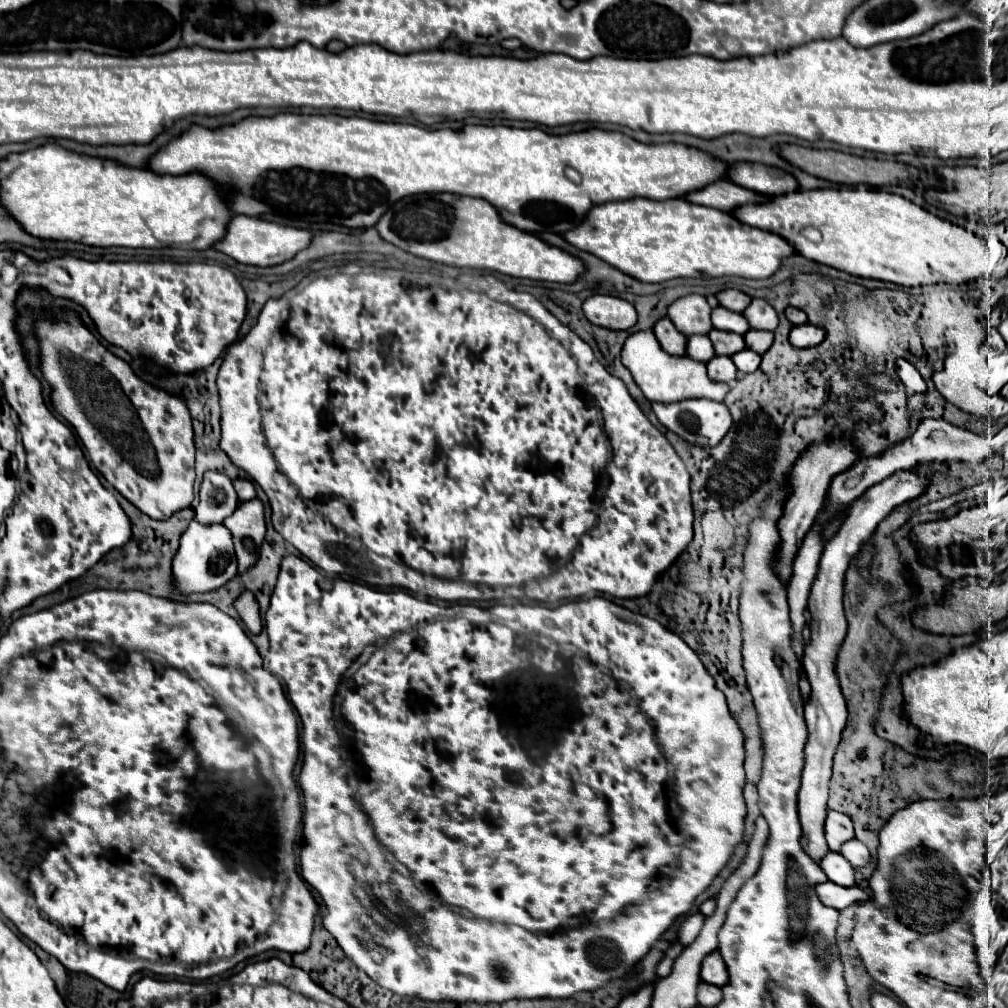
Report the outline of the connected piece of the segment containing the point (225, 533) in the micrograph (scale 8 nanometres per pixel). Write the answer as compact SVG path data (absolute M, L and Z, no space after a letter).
M192 520L180 538L180 548L174 556L172 572L174 572L176 588L184 594L210 592L226 584L238 572L230 530L224 524L200 524Z

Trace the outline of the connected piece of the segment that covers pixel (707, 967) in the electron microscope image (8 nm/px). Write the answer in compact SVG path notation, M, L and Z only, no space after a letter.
M718 950L710 952L704 962L702 962L702 970L700 970L700 978L704 982L710 982L710 984L716 984L716 986L724 986L728 982L728 970L726 970L726 964L720 956Z

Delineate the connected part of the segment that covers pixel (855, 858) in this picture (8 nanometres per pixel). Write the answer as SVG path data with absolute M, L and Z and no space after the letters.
M848 840L846 844L842 844L842 856L854 866L854 868L860 868L860 866L866 866L868 860L870 860L870 852L868 848L860 842L860 840Z

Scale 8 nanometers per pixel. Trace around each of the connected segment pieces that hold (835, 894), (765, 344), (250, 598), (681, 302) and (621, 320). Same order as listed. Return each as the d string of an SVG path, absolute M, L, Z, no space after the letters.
M822 882L822 884L818 884L816 886L816 894L818 894L818 898L820 898L822 904L832 906L836 910L848 908L854 902L868 900L868 894L862 888L858 888L858 886L846 888L846 886L838 886L834 882Z
M750 330L750 332L744 334L744 340L746 340L746 348L750 348L758 354L764 354L772 346L774 334L772 332L762 332L762 330Z
M244 592L244 594L234 602L234 608L238 610L240 620L246 624L246 628L248 628L252 634L260 634L260 630L262 630L260 606L258 606L258 600L254 600L254 594L252 594L252 592Z
M688 294L684 298L678 298L668 308L668 318L674 322L674 326L684 334L708 334L712 330L710 322L710 304L700 294Z
M592 294L584 300L586 318L602 328L628 330L636 324L636 308L610 294Z

